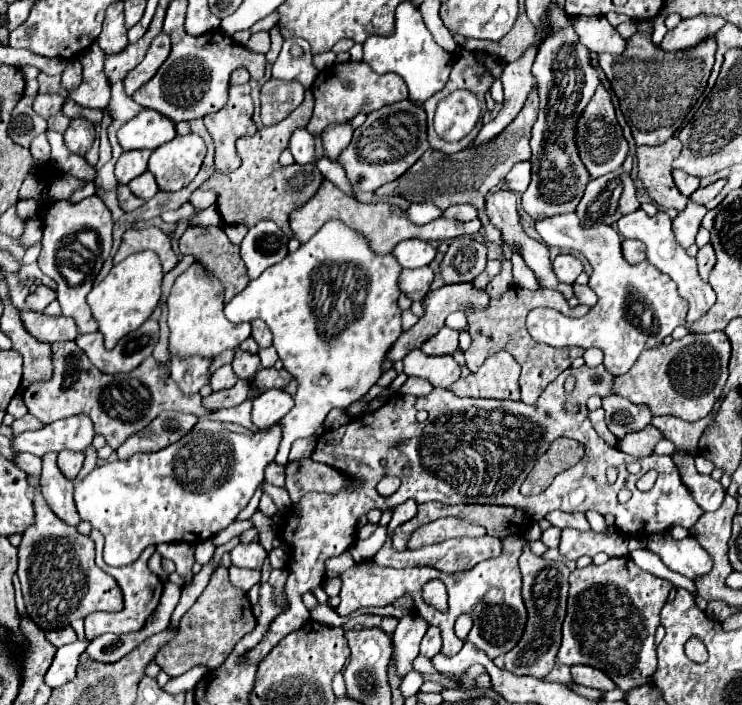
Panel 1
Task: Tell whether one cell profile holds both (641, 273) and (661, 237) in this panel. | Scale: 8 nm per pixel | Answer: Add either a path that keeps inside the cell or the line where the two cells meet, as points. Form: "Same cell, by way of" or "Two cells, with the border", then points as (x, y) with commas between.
Two cells, with the border (647, 259), (660, 272), (666, 273), (676, 282), (680, 296), (688, 301), (689, 310), (686, 325)

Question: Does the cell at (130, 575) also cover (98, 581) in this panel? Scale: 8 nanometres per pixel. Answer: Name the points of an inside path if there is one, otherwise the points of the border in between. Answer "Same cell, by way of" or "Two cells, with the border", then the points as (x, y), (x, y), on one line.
Two cells, with the border (84, 619), (86, 616), (96, 612), (116, 613), (124, 609), (123, 592), (120, 585), (95, 563), (95, 543), (93, 543), (90, 535)

